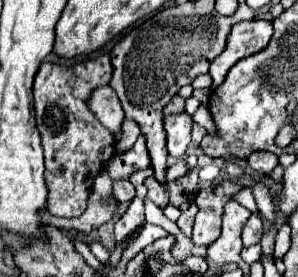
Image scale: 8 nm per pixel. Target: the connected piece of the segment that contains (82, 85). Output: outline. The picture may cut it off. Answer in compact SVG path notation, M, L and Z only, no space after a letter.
M102 53L94 59L88 57L74 65L42 63L34 77L34 113L46 161L46 203L48 211L56 217L78 217L84 213L88 195L92 193L92 183L102 171L104 159L108 161L114 155L114 135L88 109L92 91L108 85L110 77L110 53Z

